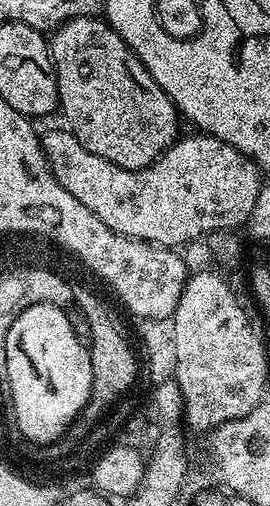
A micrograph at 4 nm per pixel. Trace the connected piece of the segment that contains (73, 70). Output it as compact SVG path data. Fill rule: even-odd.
M98 16L88 18L69 18L63 26L58 27L49 35L50 43L50 59L54 61L54 71L56 72L56 80L58 81L58 104L60 114L66 117L65 125L70 133L76 136L76 140L80 140L80 144L84 144L84 148L88 152L92 152L96 156L104 156L104 160L108 160L112 164L116 164L125 170L139 170L145 166L150 166L159 158L164 151L173 146L180 137L178 131L178 122L180 123L180 115L178 109L174 107L174 101L164 92L164 88L160 88L160 84L156 84L156 80L152 80L152 72L148 72L148 68L144 68L144 64L132 52L132 48L128 44L124 44L124 40L113 28L110 23Z

